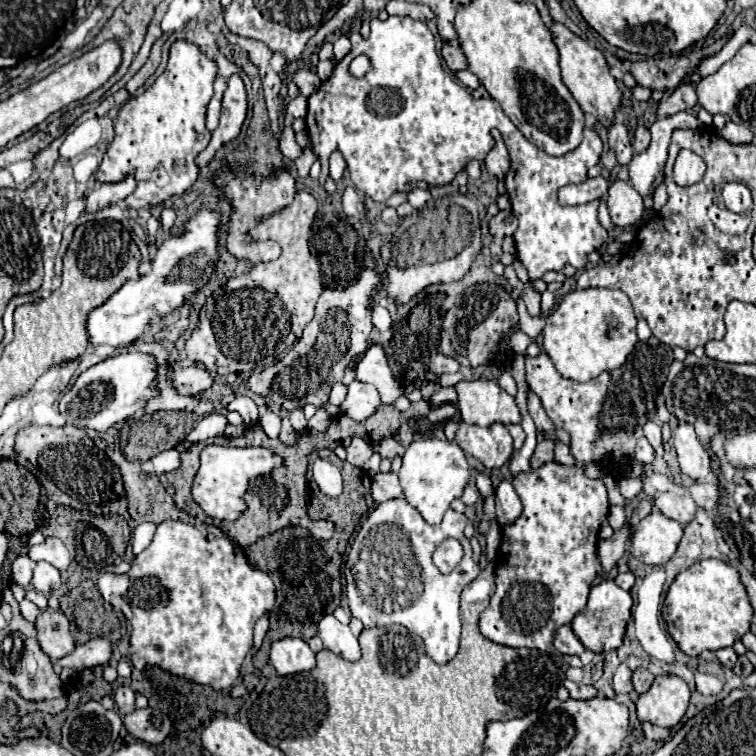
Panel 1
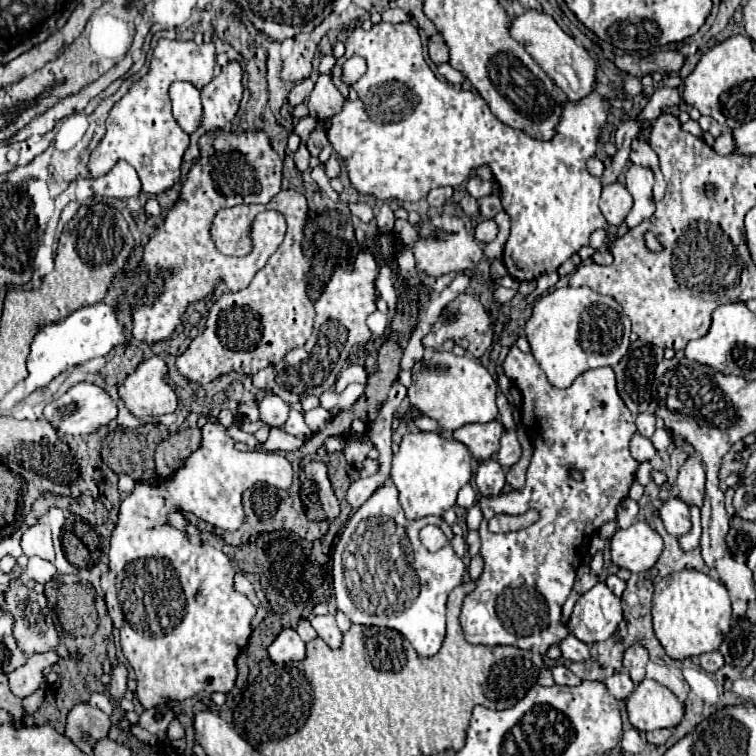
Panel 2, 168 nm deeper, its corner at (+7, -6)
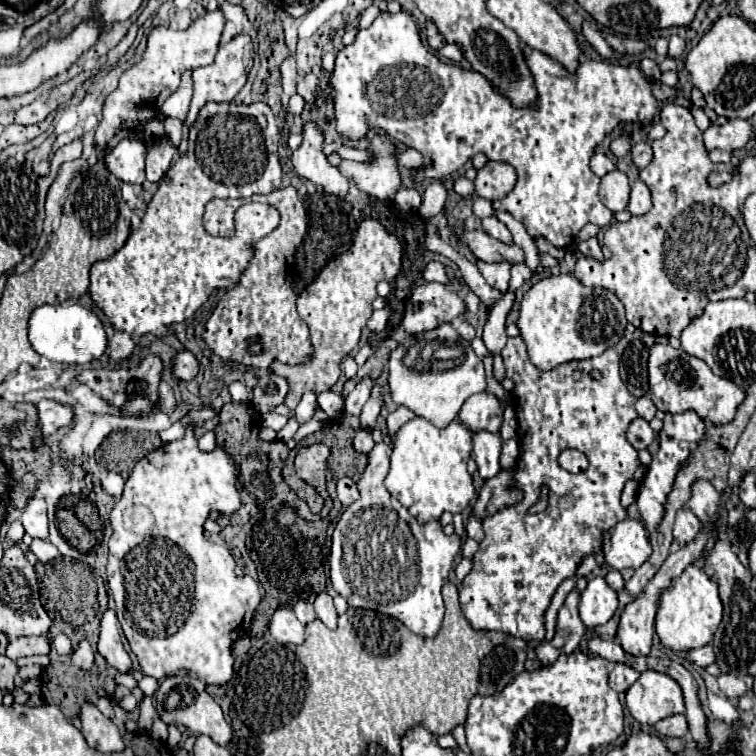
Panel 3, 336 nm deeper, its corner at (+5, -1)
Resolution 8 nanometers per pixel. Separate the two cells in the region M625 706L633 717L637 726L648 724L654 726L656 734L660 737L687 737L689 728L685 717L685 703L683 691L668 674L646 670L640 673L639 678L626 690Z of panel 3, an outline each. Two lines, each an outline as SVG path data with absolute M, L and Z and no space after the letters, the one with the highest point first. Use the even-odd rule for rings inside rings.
M646 670L626 690L625 706L637 726L654 726L659 720L684 714L686 707L683 691L668 674Z
M673 714L673 716L667 716L663 720L659 720L657 724L654 724L656 734L660 737L687 737L689 736L689 728L687 717L684 714Z

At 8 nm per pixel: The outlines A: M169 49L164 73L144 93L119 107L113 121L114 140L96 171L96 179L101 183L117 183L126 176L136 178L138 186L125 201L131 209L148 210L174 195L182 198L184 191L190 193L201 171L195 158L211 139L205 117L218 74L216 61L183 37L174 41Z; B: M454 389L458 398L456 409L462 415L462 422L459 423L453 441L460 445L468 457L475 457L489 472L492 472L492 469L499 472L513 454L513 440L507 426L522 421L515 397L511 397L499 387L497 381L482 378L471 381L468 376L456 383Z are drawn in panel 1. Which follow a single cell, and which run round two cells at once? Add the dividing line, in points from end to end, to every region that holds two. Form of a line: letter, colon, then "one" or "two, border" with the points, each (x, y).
A: one
B: two, border (462, 422), (478, 424), (480, 426), (487, 426), (495, 422), (507, 425)

